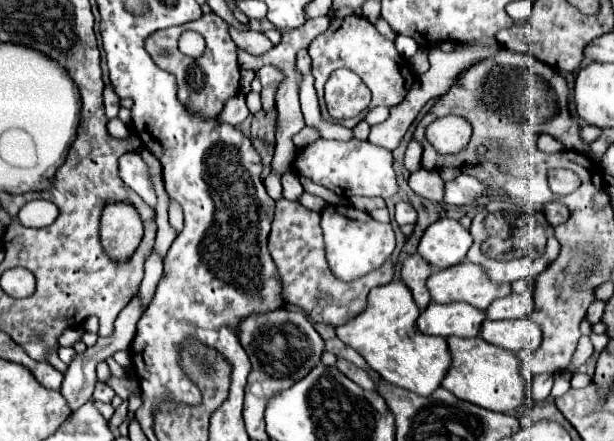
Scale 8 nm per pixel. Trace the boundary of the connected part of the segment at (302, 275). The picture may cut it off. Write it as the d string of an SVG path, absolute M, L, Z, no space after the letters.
M279 200L275 210L273 228L269 234L269 254L277 266L277 274L281 280L281 298L285 304L295 304L303 308L303 312L317 324L327 324L333 328L343 326L345 322L353 320L367 308L367 294L371 288L389 284L393 280L395 264L387 260L377 270L369 274L343 282L339 280L325 260L325 242L321 232L321 214L305 208L299 202Z

